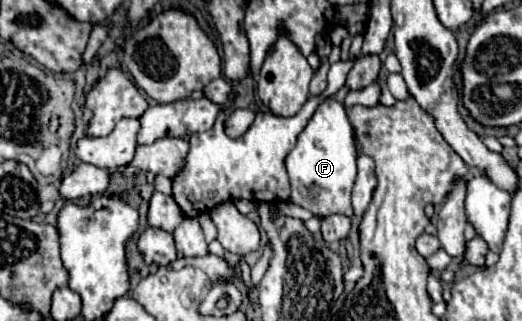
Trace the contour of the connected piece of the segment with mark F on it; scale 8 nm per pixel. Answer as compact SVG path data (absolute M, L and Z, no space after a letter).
M327 98L311 116L297 138L295 148L285 158L285 168L291 182L289 200L311 210L315 216L345 214L353 216L351 190L357 178L357 152L353 140L353 126L347 118L345 106L335 98Z

